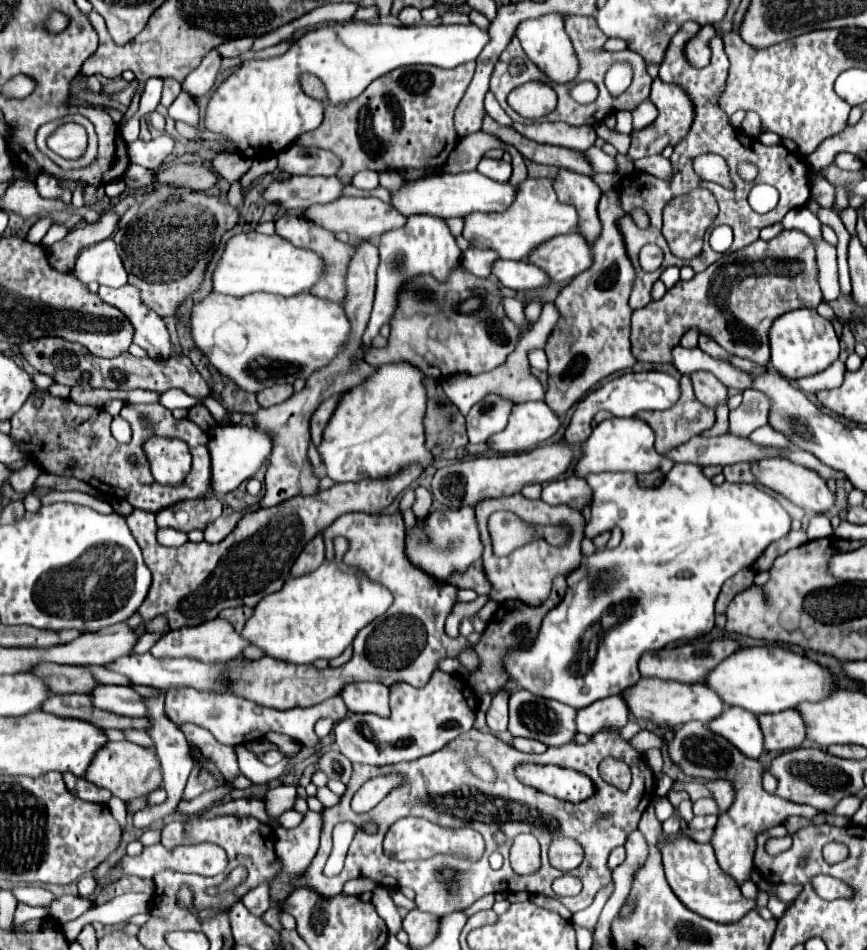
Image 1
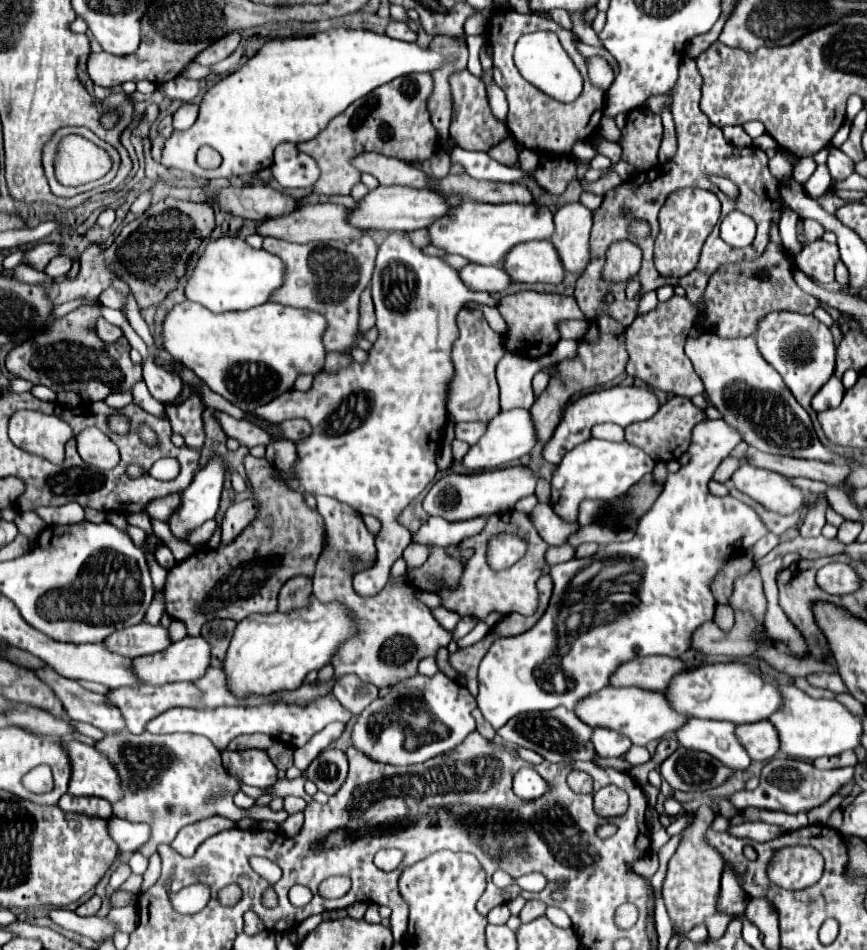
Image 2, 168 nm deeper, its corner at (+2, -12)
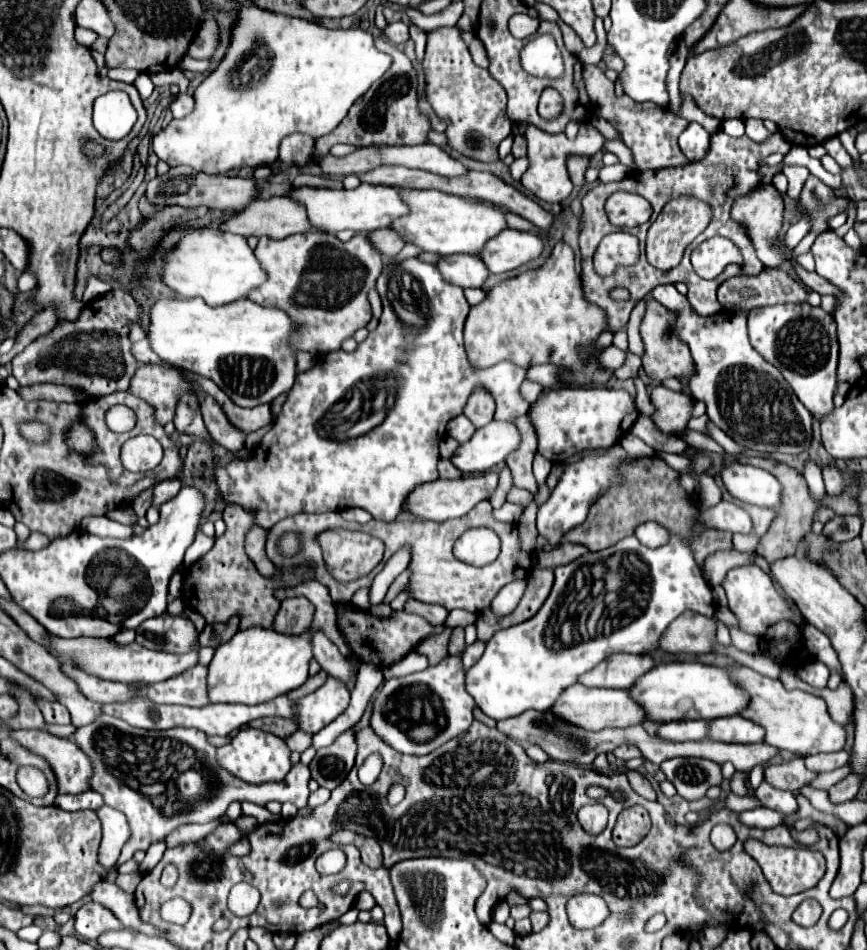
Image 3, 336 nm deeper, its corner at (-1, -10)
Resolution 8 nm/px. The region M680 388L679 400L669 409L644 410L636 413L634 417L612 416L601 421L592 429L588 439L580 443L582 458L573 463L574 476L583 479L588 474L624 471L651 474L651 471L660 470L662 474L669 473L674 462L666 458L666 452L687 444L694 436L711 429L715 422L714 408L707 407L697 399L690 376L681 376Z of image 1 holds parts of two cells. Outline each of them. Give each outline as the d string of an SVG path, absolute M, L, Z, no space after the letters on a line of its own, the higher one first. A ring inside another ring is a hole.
M681 376L680 388L679 400L669 409L661 411L644 410L634 415L634 418L645 421L653 429L655 434L654 446L659 454L665 455L666 452L687 444L687 441L690 441L694 436L700 435L706 429L711 429L715 422L714 408L707 407L697 399L690 376Z
M616 417L601 421L592 429L588 439L582 441L582 458L573 463L574 476L581 479L588 474L614 472L631 472L634 474L651 474L660 470L662 474L669 473L674 466L672 460L664 454L657 453L654 446L655 434L653 429L643 420L634 417Z

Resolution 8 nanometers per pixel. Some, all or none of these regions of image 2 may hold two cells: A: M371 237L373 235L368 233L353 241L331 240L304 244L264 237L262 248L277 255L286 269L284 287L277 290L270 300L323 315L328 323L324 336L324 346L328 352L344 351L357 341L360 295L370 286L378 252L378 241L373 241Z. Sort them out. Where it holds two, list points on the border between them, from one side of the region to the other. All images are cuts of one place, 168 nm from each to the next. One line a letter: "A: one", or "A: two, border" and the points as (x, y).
A: one

